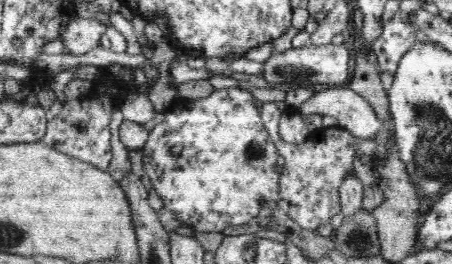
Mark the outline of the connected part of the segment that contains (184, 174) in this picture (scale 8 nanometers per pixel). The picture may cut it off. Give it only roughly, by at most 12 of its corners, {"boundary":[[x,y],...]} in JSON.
{"boundary":[[236,86],[180,100],[143,168],[198,232],[279,200],[262,102]]}

